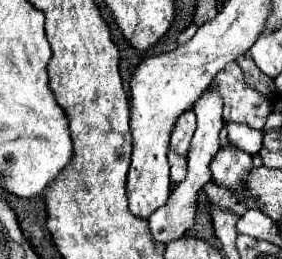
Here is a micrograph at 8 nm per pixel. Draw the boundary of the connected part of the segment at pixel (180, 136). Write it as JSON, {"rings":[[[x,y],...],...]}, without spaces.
{"rings":[[[186,110],[174,126],[174,132],[172,132],[172,138],[170,138],[170,148],[176,154],[186,156],[188,150],[190,150],[190,140],[194,136],[194,130],[196,130],[196,116],[194,116],[192,110]]]}

